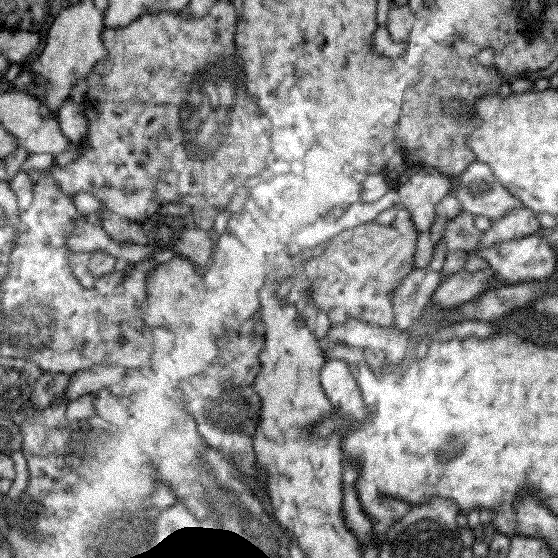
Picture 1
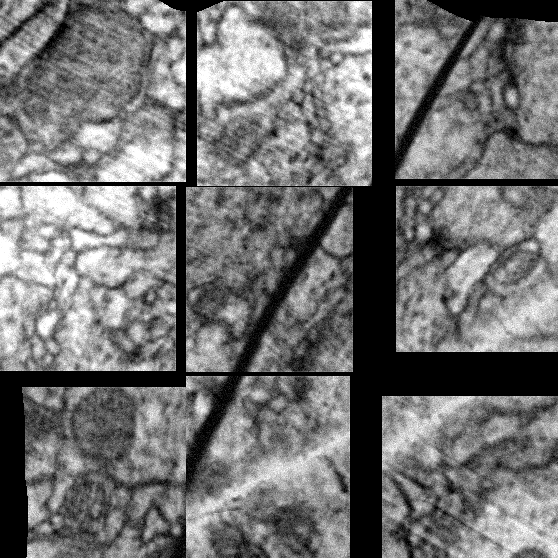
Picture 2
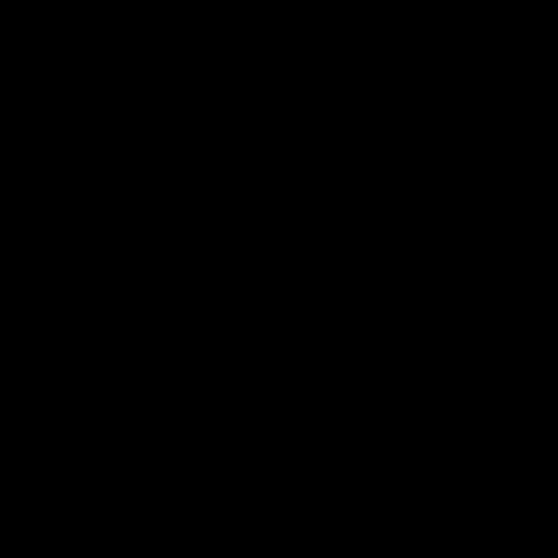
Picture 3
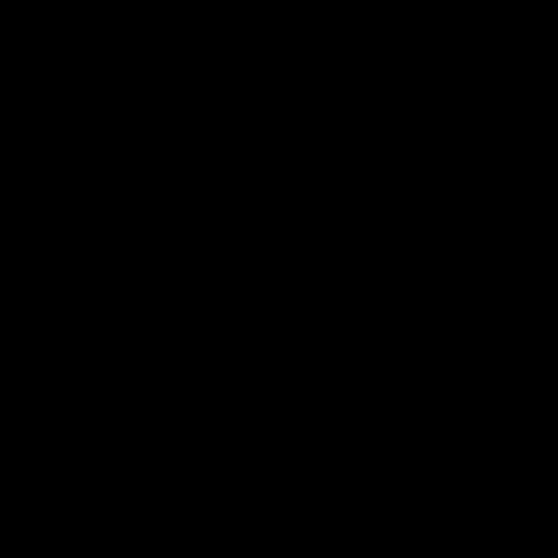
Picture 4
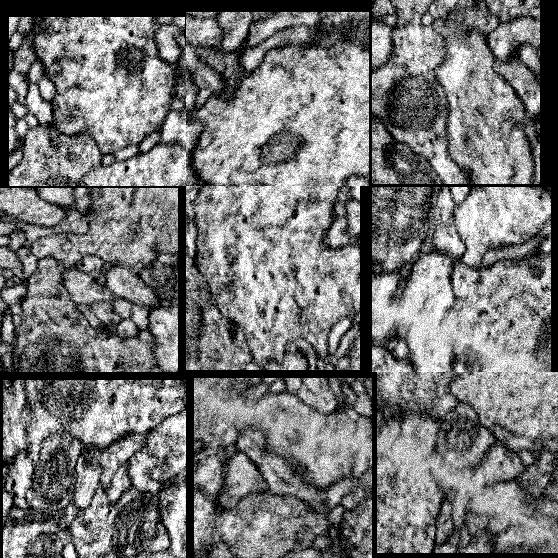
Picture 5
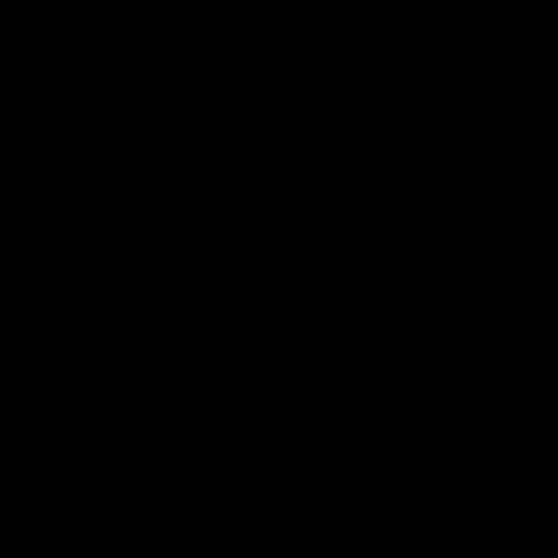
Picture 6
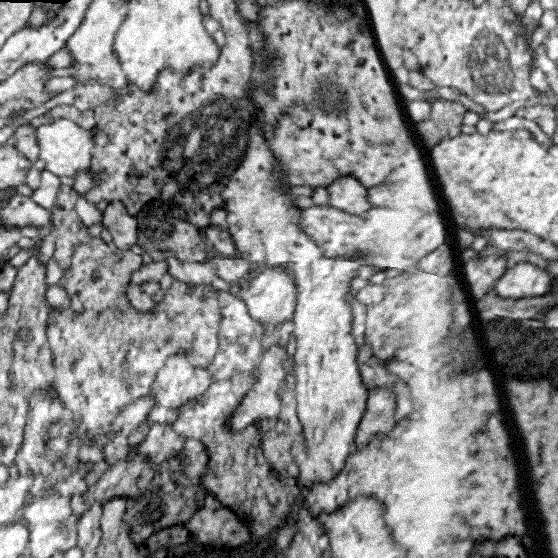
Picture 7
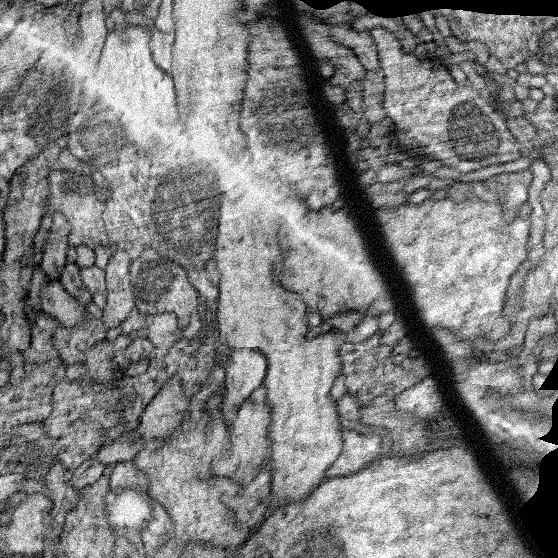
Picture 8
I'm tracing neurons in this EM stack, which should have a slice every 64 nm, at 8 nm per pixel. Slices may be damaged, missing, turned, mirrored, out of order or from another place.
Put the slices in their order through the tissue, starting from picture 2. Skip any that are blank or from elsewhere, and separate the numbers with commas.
2, 5, 1, 7, 8

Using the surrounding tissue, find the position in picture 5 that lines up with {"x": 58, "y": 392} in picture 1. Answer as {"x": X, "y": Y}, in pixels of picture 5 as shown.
{"x": 100, "y": 470}

